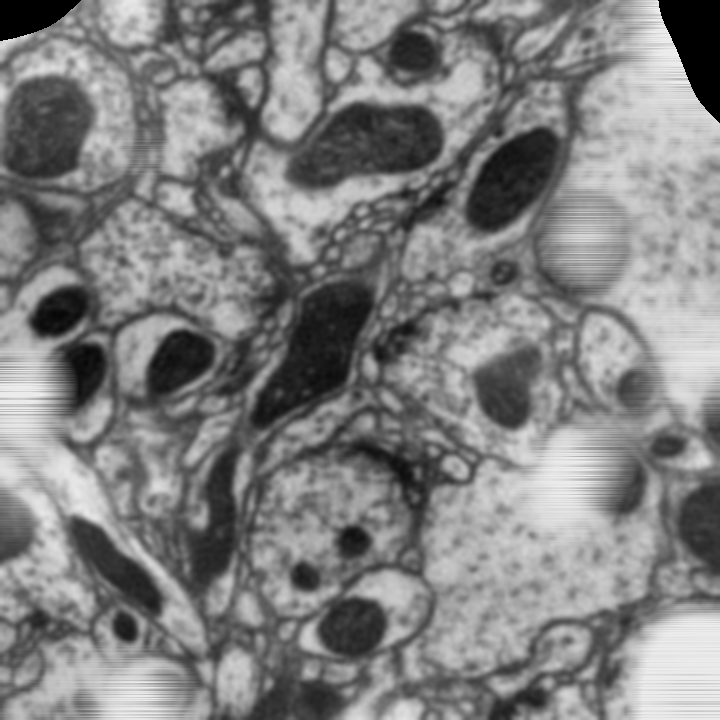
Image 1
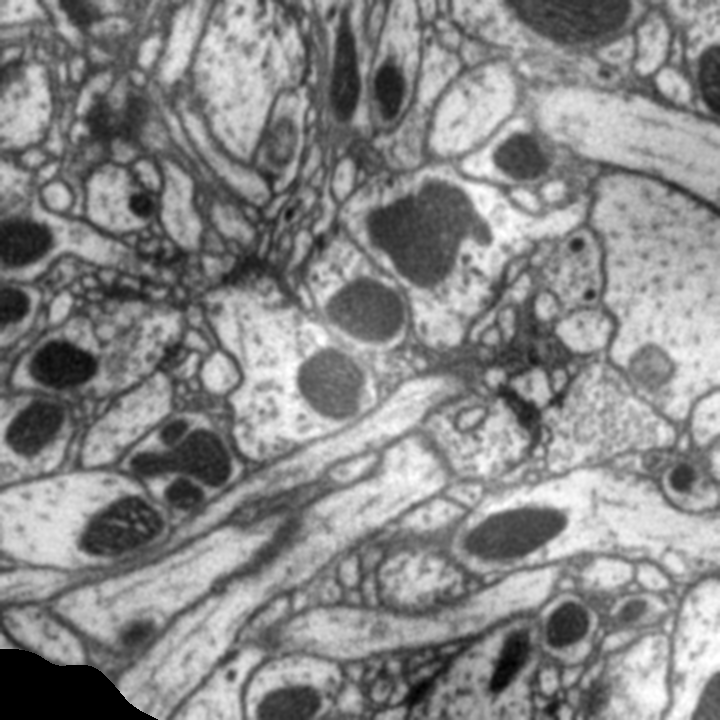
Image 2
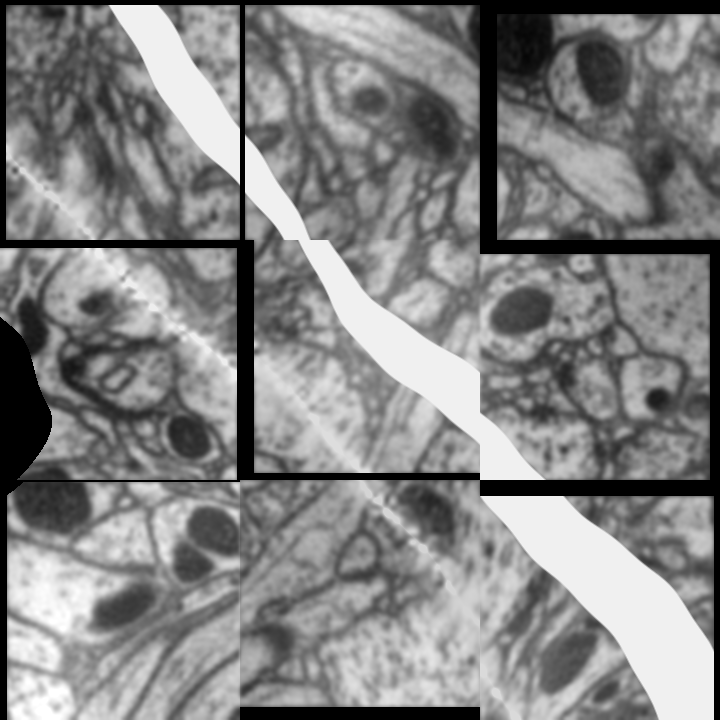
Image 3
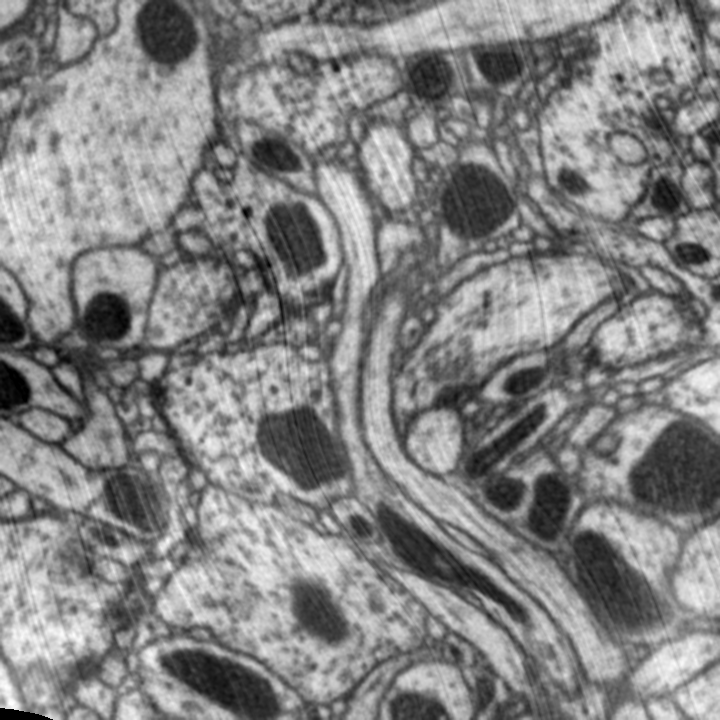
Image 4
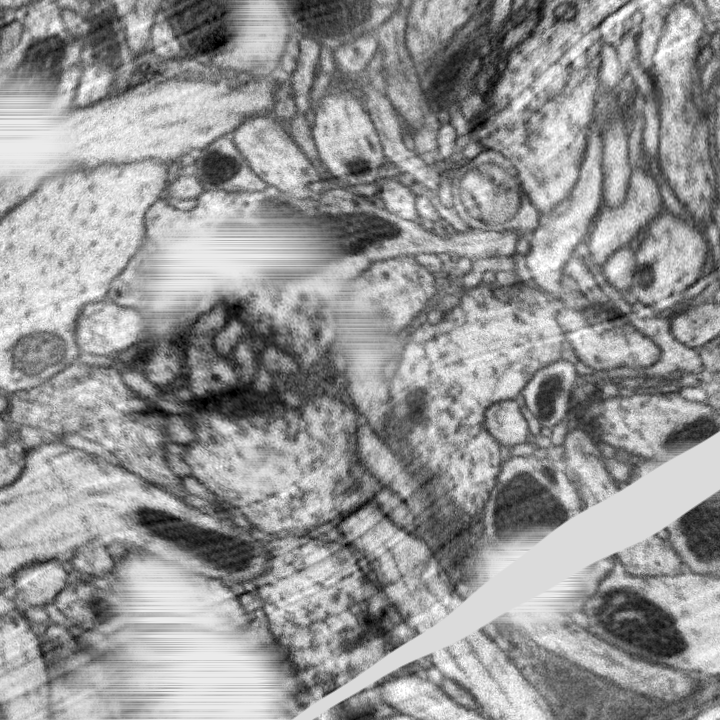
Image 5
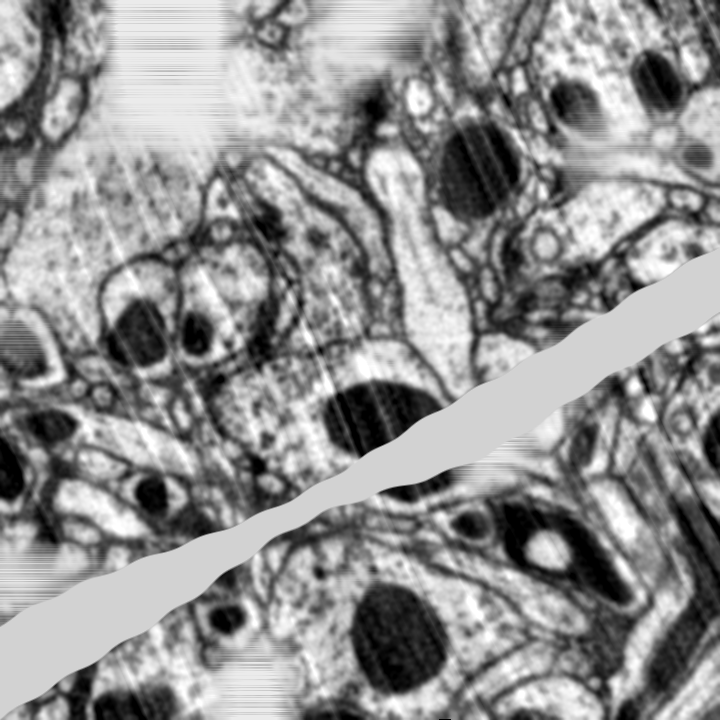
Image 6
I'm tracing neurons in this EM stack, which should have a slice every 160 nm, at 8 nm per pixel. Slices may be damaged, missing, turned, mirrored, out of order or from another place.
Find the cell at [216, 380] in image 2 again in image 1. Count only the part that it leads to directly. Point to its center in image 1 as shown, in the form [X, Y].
[162, 357]

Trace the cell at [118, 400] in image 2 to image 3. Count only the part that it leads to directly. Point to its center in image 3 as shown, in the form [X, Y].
[122, 542]

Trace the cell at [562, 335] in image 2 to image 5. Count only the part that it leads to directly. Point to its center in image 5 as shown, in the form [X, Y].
[104, 329]

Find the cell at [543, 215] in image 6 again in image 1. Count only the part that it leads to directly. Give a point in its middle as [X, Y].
[297, 11]

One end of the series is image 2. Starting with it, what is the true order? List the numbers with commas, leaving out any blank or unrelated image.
2, 5, 3, 4, 6, 1

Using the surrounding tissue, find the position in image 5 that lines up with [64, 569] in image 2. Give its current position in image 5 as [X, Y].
[677, 678]

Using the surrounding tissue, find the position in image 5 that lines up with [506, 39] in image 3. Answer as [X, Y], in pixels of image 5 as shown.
[347, 15]

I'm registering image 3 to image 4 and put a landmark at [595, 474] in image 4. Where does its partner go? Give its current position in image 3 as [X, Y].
[131, 509]

